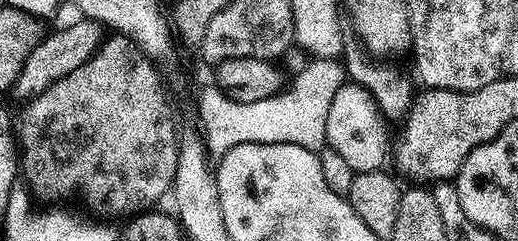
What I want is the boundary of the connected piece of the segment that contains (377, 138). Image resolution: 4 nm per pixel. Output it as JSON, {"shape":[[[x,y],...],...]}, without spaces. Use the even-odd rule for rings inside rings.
{"shape":[[[348,81],[343,87],[338,89],[334,99],[330,104],[329,113],[326,116],[325,137],[327,146],[334,149],[334,153],[339,153],[350,165],[352,171],[378,171],[385,166],[384,158],[388,155],[388,133],[384,129],[385,120],[381,118],[382,107],[376,102],[376,96],[371,95],[364,87],[357,83]]]}

